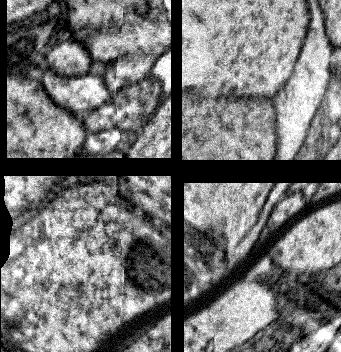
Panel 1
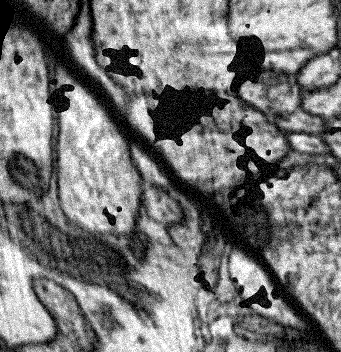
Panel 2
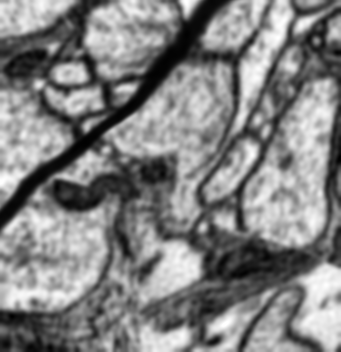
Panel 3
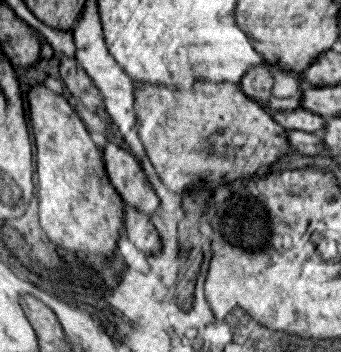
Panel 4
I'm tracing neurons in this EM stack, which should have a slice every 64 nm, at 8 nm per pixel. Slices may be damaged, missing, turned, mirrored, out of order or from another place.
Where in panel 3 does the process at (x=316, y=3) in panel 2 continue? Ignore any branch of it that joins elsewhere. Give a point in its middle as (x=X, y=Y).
(x=130, y=40)

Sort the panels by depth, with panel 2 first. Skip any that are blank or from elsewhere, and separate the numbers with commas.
2, 4, 1, 3

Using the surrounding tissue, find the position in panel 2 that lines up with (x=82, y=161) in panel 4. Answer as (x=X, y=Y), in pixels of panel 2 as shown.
(x=102, y=136)

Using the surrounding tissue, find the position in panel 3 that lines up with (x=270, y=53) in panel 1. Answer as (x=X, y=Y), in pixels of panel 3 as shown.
(x=231, y=17)

